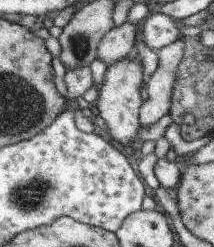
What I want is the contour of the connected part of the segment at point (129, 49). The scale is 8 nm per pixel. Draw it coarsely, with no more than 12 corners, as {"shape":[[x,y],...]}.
{"shape":[[141,23],[115,27],[99,45],[109,67],[135,55]]}

